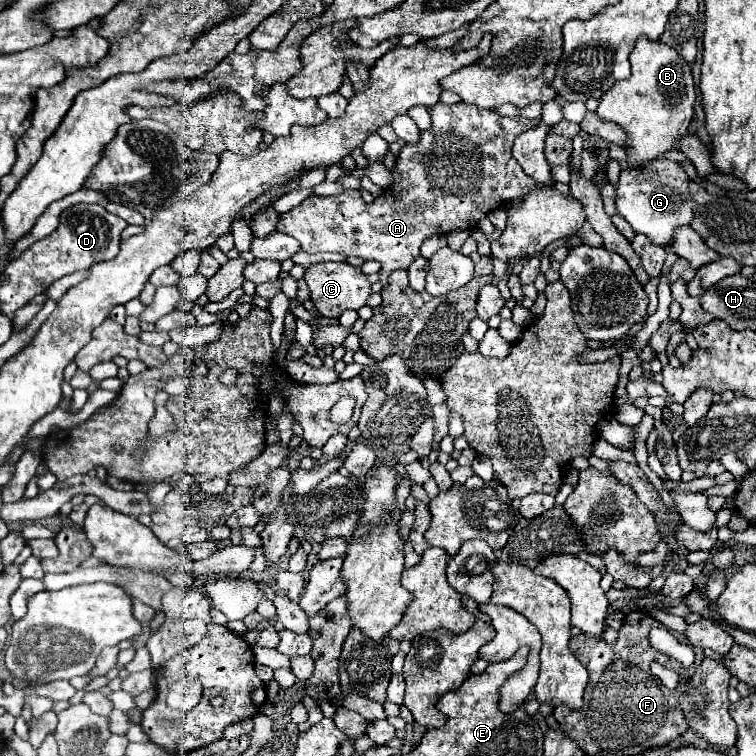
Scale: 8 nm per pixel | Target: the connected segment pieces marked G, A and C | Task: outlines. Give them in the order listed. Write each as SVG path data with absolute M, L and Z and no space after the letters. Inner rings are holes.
M661 158L645 168L633 168L633 172L621 172L617 194L617 214L621 214L637 234L645 234L657 246L669 246L675 230L691 224L695 212L695 200L689 192L689 178L681 164Z
M441 104L429 108L433 116L433 128L421 132L419 144L403 146L401 154L397 156L397 168L393 170L395 184L385 190L383 196L375 198L373 204L361 200L359 190L343 192L339 196L319 198L309 196L291 212L279 216L277 232L289 234L301 242L301 248L309 254L317 252L343 252L347 256L361 256L365 260L381 262L381 284L389 280L389 274L399 268L409 268L409 264L419 256L419 248L423 240L433 234L449 234L453 230L473 230L477 228L479 220L485 218L491 210L501 208L505 202L513 198L525 196L533 188L543 188L531 176L523 172L519 162L511 156L513 140L529 130L535 128L541 118L527 120L527 118L507 118L499 116L495 110L481 110L473 104Z
M321 262L309 266L305 270L305 282L311 292L311 302L325 318L337 318L345 310L359 310L361 306L365 306L371 294L371 284L367 276L361 272L361 268L355 268L351 264L341 264L341 262Z

